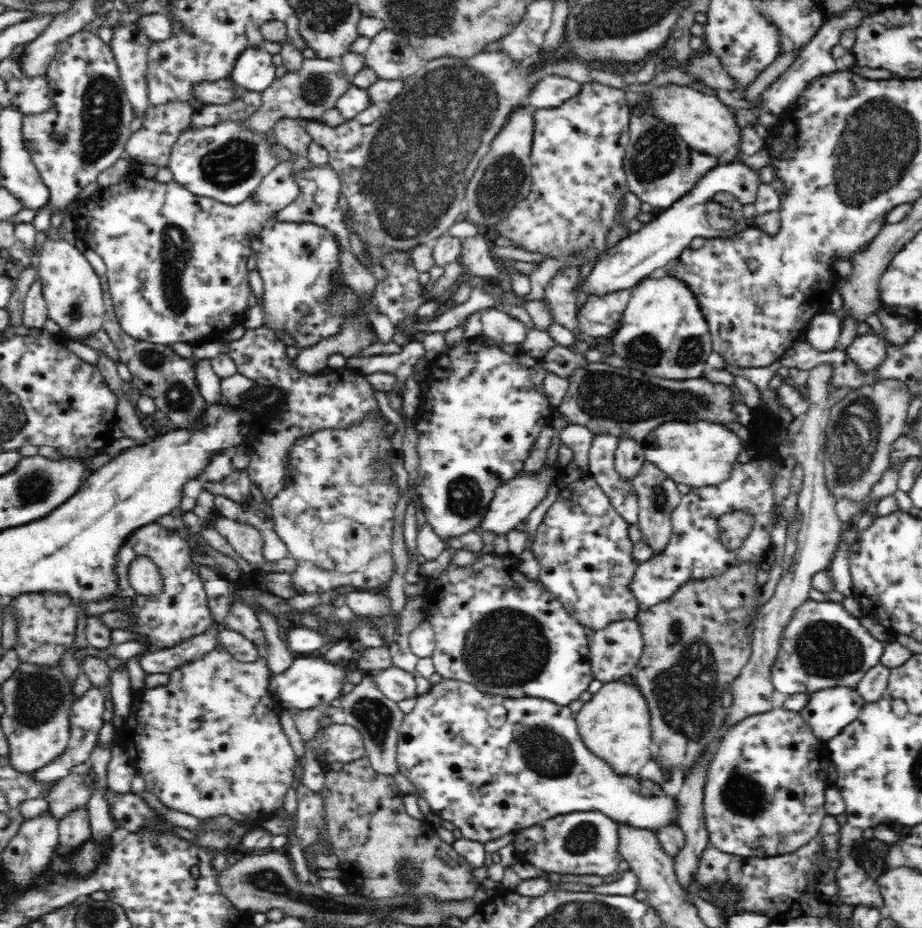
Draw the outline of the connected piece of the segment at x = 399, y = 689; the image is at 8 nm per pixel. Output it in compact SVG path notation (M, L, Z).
M389 667L372 673L378 689L390 699L398 702L406 697L415 698L414 674L398 667Z

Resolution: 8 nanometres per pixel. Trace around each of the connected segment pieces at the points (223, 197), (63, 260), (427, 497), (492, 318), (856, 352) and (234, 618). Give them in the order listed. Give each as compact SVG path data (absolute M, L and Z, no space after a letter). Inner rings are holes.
M222 122L216 126L200 129L184 129L172 145L172 154L167 166L173 173L173 180L186 187L192 194L215 198L223 203L235 205L247 199L264 180L264 177L278 165L275 150L268 143L267 134L245 127L244 122Z
M47 239L39 255L38 278L46 301L48 317L60 325L66 339L84 342L102 330L105 306L102 301L102 286L98 274L92 269L84 253L74 243L65 240Z
M458 344L446 356L442 354L429 372L432 383L426 384L422 392L415 421L420 465L414 488L420 495L419 506L426 523L432 525L434 533L445 543L450 537L479 528L496 487L512 480L522 470L540 430L551 426L555 407L544 393L545 368L528 354L510 356L500 348L488 348L488 344Z
M495 307L485 308L480 312L482 331L481 339L492 339L490 346L503 344L522 345L527 335L525 324L512 318L506 312Z
M871 330L863 336L857 336L846 349L848 357L856 363L860 372L868 373L878 369L887 358L889 342L884 336Z
M242 601L236 603L234 607L230 607L230 612L228 612L225 620L225 627L244 635L244 638L252 641L257 647L267 646L264 630L262 630L256 612Z

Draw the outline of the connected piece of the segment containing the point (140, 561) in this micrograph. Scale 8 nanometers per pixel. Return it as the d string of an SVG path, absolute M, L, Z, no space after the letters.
M136 556L132 560L127 577L130 588L138 594L150 596L163 591L160 571L147 556Z

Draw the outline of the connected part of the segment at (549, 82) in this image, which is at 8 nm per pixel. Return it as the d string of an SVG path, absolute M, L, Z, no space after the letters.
M559 75L546 76L536 82L535 89L528 94L532 108L552 108L564 104L569 98L576 96L581 84L567 77Z

